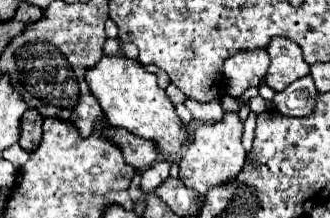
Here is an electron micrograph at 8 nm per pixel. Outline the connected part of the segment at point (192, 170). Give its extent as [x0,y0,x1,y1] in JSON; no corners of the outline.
[180,111,246,201]

